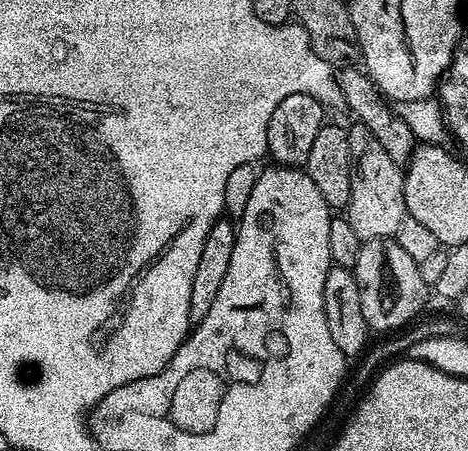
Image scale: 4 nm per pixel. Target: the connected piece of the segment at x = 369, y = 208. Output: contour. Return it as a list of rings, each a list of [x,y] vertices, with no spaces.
[[[361,124],[352,125],[347,130],[349,152],[351,153],[351,191],[345,217],[353,224],[353,232],[364,240],[368,238],[394,238],[401,220],[407,216],[405,204],[404,167],[398,166],[381,148],[381,143],[369,128]]]

